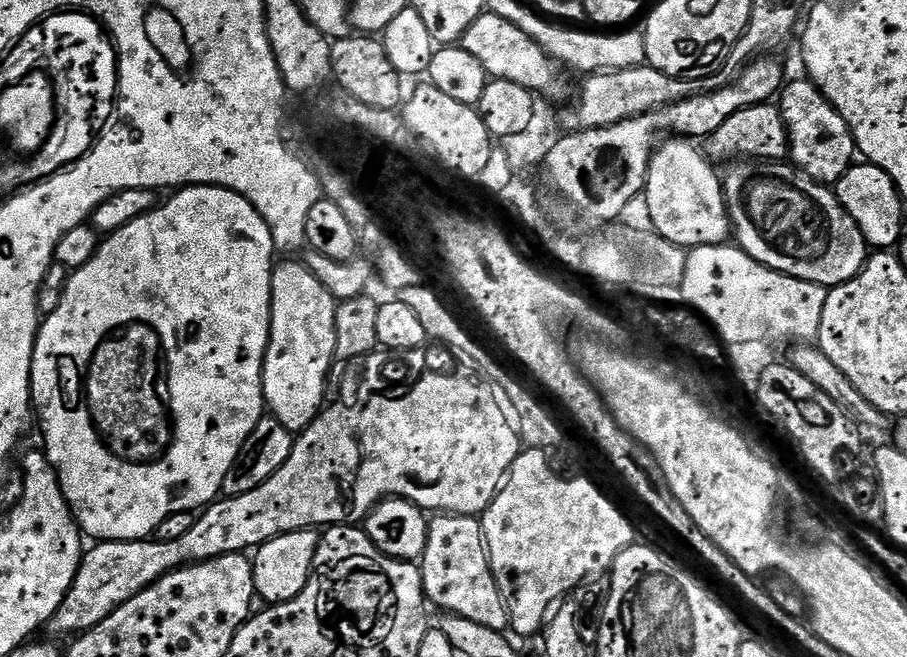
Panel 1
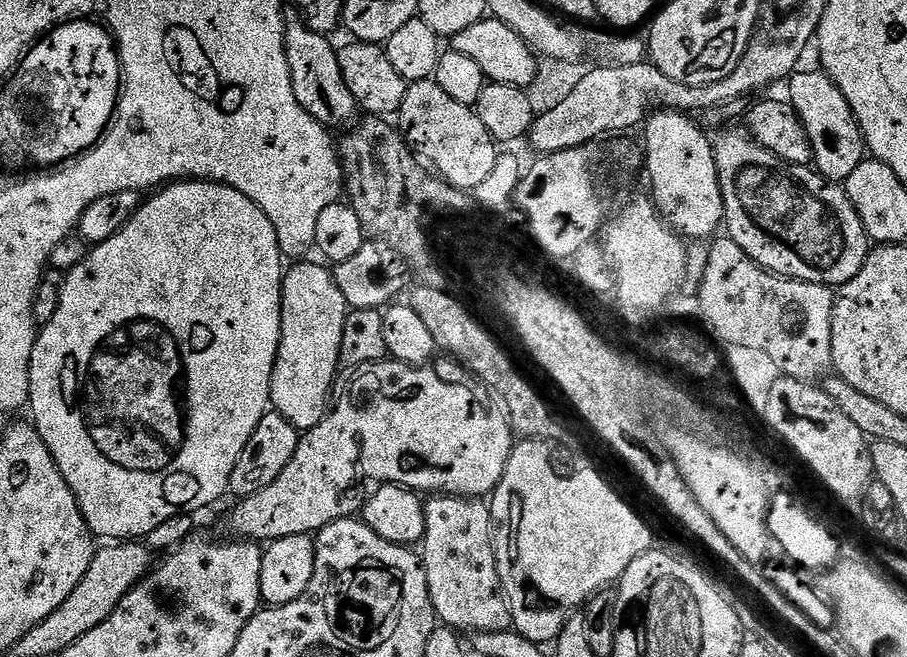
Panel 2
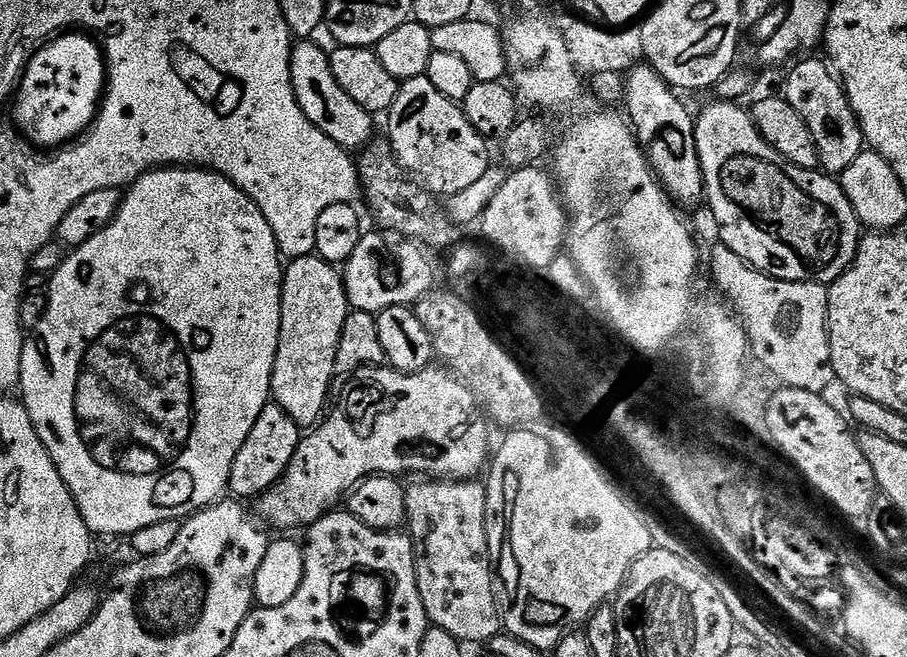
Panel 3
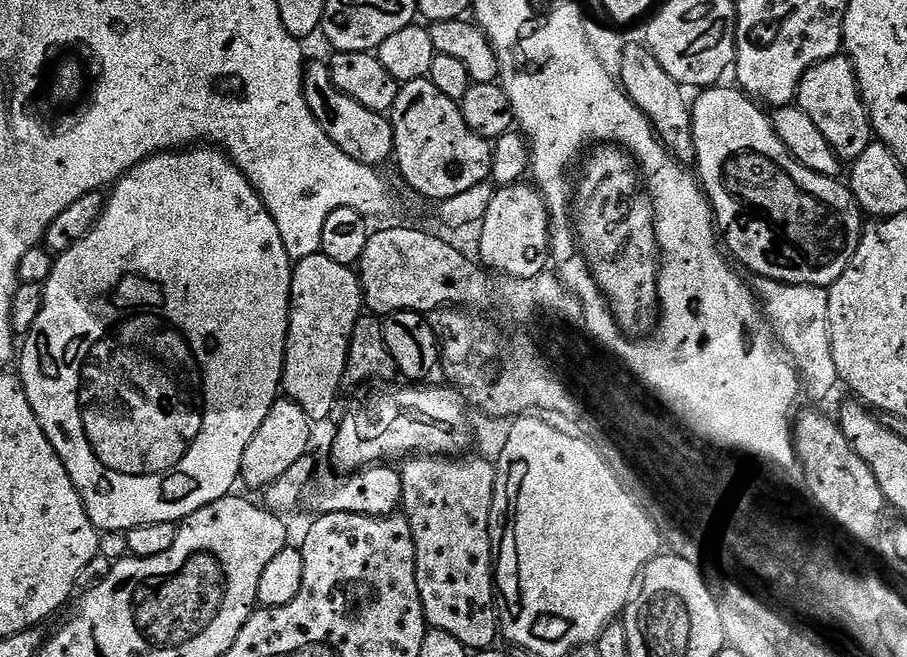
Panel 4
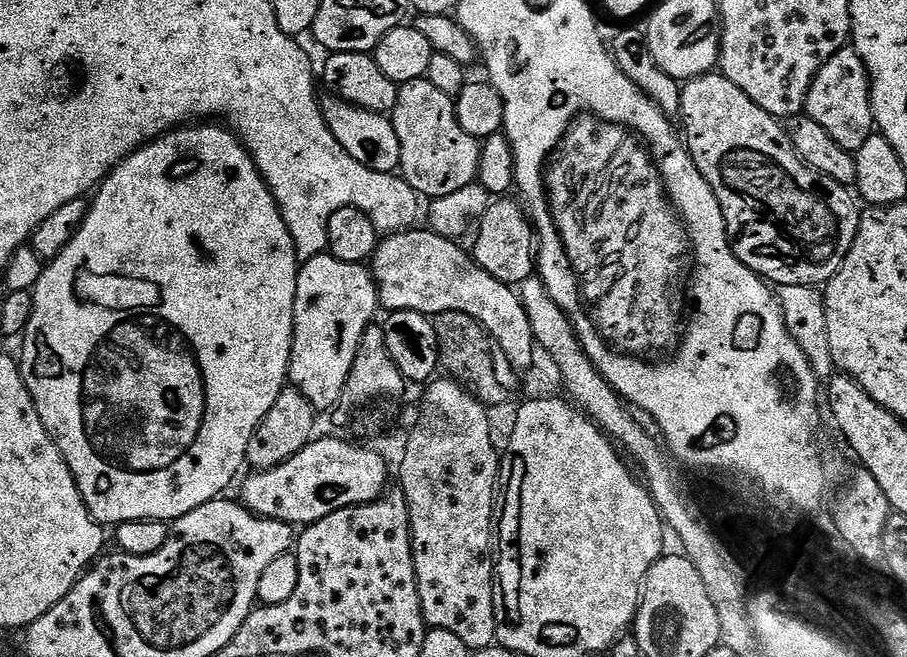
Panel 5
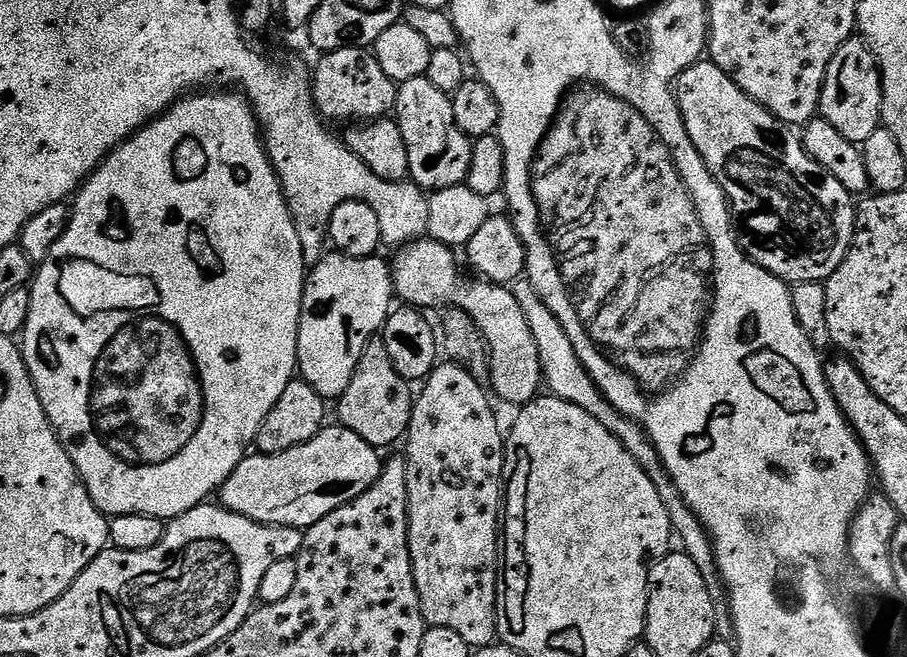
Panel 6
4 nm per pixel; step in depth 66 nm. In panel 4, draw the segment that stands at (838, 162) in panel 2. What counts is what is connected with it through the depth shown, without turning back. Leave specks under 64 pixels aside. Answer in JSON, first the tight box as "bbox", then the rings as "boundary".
{"bbox":[795,55,874,162],"boundary":[[[847,55],[831,56],[829,60],[818,62],[802,74],[802,80],[796,91],[795,107],[801,108],[818,126],[822,133],[822,138],[830,144],[836,157],[842,162],[851,162],[856,160],[874,142],[874,133],[872,131],[872,121],[868,118],[868,110],[864,106],[864,101],[860,99],[860,87],[856,84],[856,71],[852,69],[852,62]]]}

